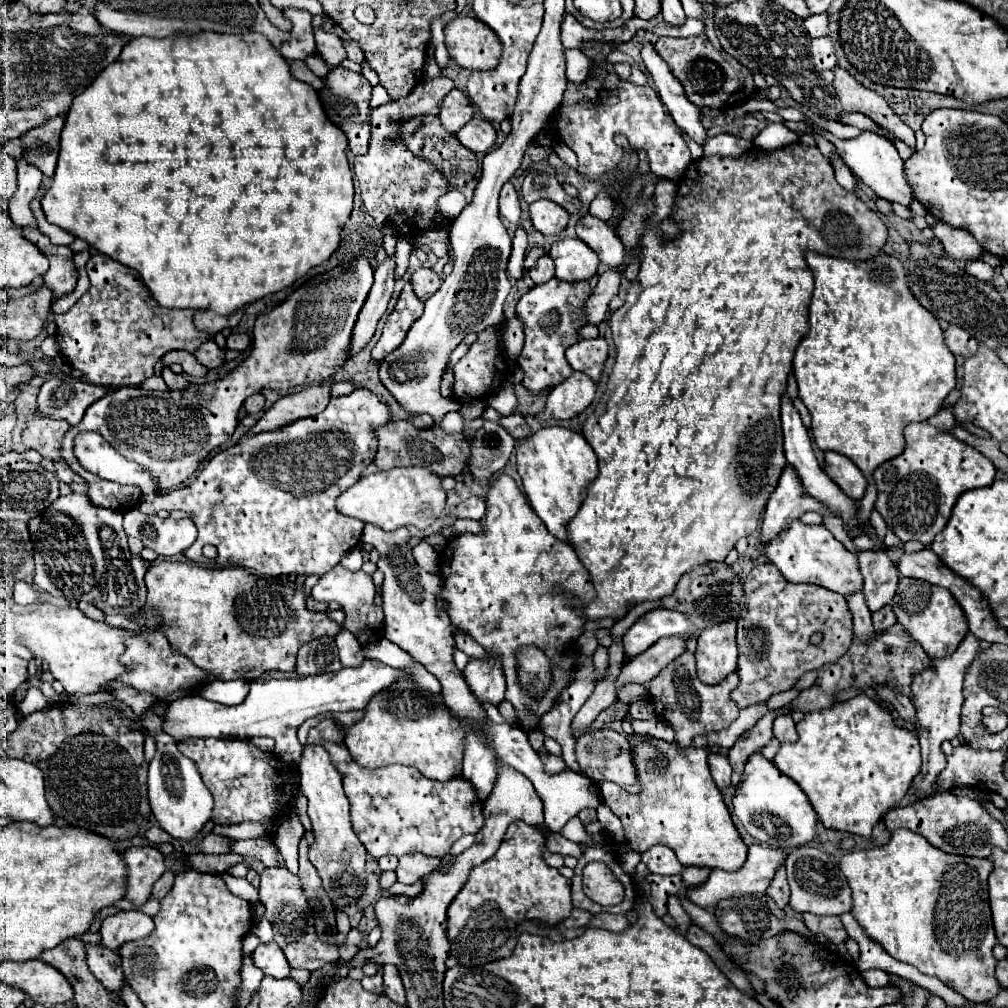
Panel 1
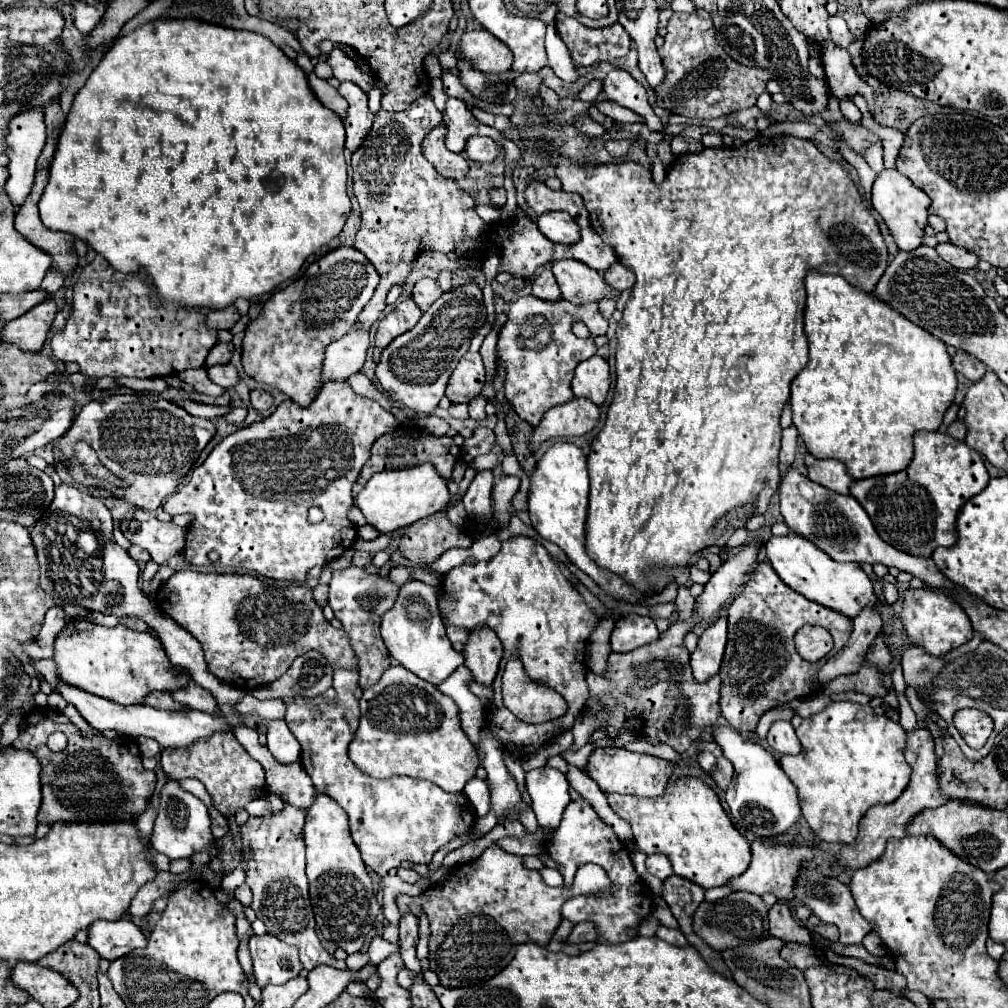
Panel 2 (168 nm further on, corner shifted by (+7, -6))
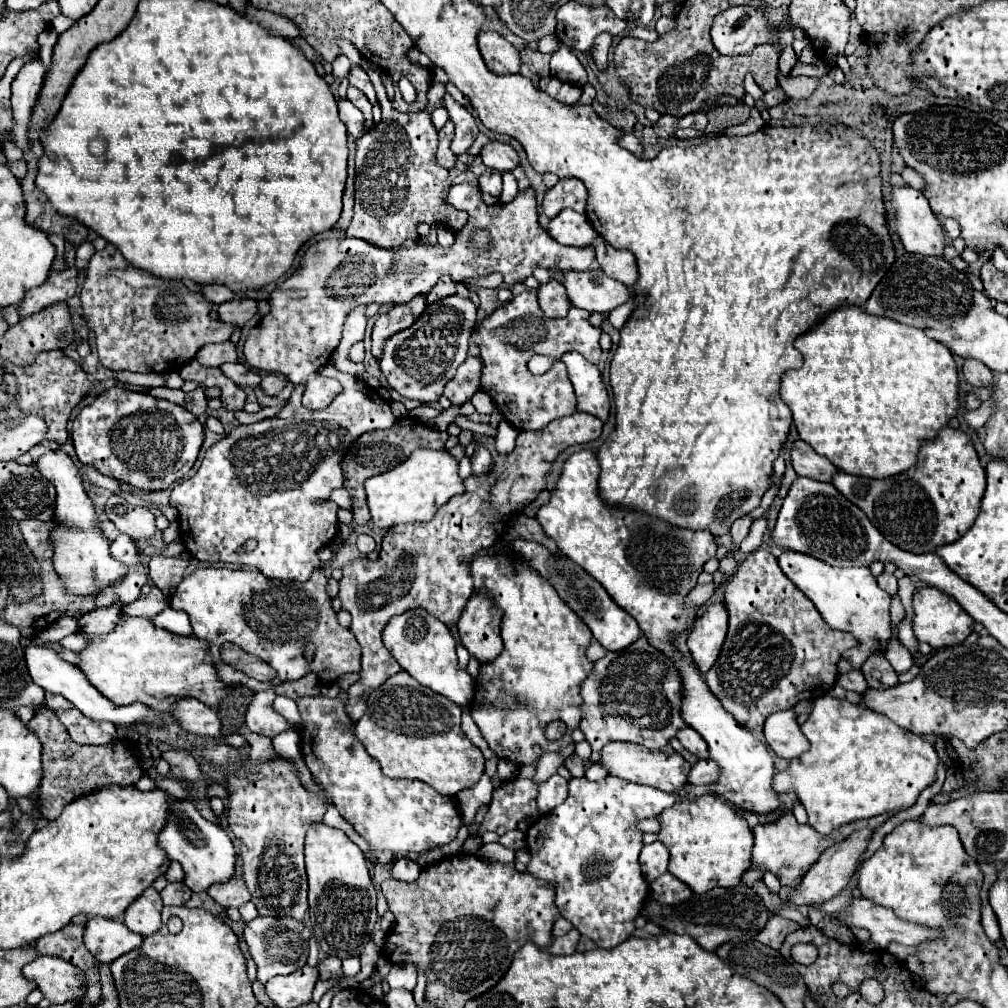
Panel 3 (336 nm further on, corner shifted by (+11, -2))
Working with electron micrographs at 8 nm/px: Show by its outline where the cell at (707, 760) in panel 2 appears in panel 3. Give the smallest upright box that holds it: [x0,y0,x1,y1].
[676,728,708,758]

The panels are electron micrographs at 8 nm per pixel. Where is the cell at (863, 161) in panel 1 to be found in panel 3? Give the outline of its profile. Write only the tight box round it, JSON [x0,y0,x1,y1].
[892,186,946,258]

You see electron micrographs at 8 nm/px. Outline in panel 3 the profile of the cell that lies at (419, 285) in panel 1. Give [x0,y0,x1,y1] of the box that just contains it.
[426,276,456,304]

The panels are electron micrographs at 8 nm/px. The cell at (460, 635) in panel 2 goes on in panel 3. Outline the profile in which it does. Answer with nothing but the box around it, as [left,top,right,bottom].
[340,412,602,722]

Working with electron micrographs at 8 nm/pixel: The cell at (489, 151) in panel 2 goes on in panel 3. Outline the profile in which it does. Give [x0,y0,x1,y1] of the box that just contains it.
[480,142,518,172]

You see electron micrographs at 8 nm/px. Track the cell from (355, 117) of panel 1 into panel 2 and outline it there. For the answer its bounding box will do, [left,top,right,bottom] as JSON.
[338,82,374,152]

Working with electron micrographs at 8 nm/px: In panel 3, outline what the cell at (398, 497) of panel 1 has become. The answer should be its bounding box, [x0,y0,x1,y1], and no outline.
[366,450,464,528]

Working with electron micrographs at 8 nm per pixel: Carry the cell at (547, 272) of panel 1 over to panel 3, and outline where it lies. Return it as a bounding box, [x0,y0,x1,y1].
[538,280,572,318]

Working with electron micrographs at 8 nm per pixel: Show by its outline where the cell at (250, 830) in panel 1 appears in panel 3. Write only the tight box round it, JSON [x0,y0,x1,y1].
[124,888,162,936]

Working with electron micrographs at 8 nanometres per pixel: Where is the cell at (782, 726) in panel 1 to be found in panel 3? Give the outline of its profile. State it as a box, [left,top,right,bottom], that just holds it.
[764,710,810,760]

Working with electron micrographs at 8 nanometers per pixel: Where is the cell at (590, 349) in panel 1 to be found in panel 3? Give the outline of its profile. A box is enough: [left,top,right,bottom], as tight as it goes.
[562,352,610,422]

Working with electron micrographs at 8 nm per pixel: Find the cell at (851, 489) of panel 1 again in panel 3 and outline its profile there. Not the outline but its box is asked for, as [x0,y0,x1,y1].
[792,440,836,482]

